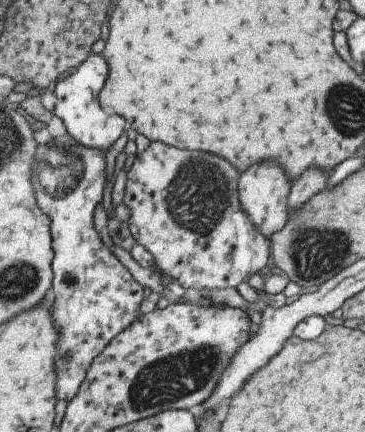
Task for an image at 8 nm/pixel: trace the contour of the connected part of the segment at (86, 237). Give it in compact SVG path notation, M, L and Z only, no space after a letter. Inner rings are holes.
M64 132L62 138L52 139L47 144L37 144L35 146L35 153L32 157L31 162L31 171L30 179L35 203L39 209L49 218L50 221L50 234L51 234L51 247L53 250L53 259L51 260L52 264L52 305L51 308L51 319L57 333L59 334L57 340L57 350L53 356L53 363L55 364L56 369L56 379L55 379L55 395L57 400L62 399L68 402L76 393L79 388L79 384L83 381L85 370L88 368L88 365L91 363L91 360L101 353L101 350L111 341L112 337L115 337L120 331L123 331L135 318L138 318L140 312L138 312L138 306L142 298L142 287L132 280L130 274L126 267L124 267L114 255L102 244L102 241L99 239L99 234L96 232L96 229L93 225L93 210L95 206L100 204L102 200L102 190L104 190L104 181L106 180L105 172L106 168L104 167L104 153L98 149L89 149L88 147L82 146L80 143L77 143L69 136L68 132Z

